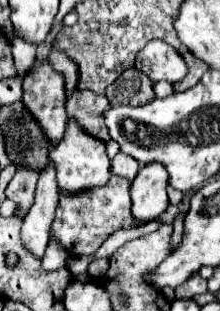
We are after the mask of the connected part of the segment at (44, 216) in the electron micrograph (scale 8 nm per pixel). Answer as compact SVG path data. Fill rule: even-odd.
M49 161L39 177L37 191L35 191L35 203L25 215L23 229L21 229L23 243L39 259L45 253L57 205L59 205L59 187L55 179L55 163Z

